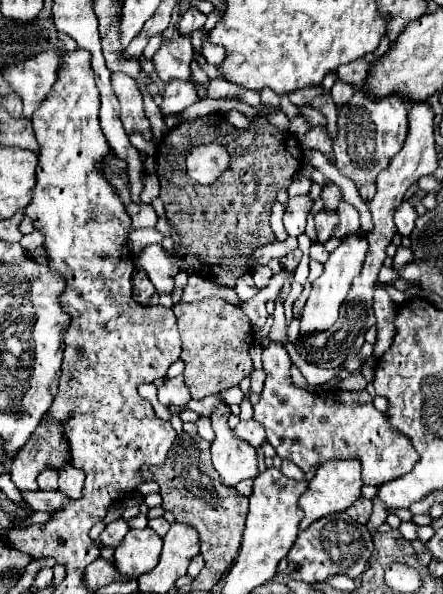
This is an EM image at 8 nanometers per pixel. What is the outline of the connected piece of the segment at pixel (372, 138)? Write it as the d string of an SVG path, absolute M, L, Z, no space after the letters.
M357 89L347 107L341 109L337 125L339 137L333 143L333 151L337 157L335 167L357 185L361 199L369 203L377 191L375 189L377 175L385 167L389 167L389 159L393 159L393 155L401 151L401 143L405 143L405 131L409 131L407 107L397 95L373 101L371 97L365 95L363 89Z

